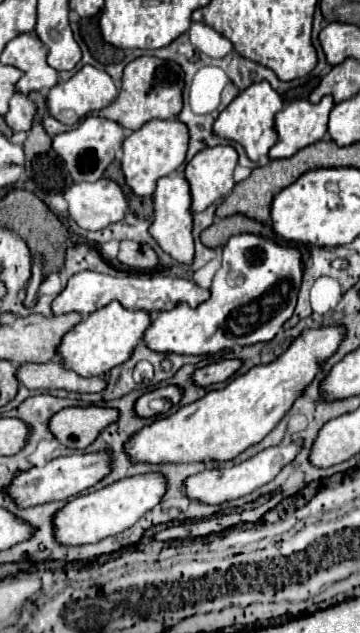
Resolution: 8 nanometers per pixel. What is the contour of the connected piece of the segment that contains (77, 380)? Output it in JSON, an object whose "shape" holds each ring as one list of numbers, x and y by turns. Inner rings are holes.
{"shape":[[57,359,21,365,17,369,17,381,27,389,67,389,75,393,99,393,105,389,103,377,79,377,75,371,67,371]]}

